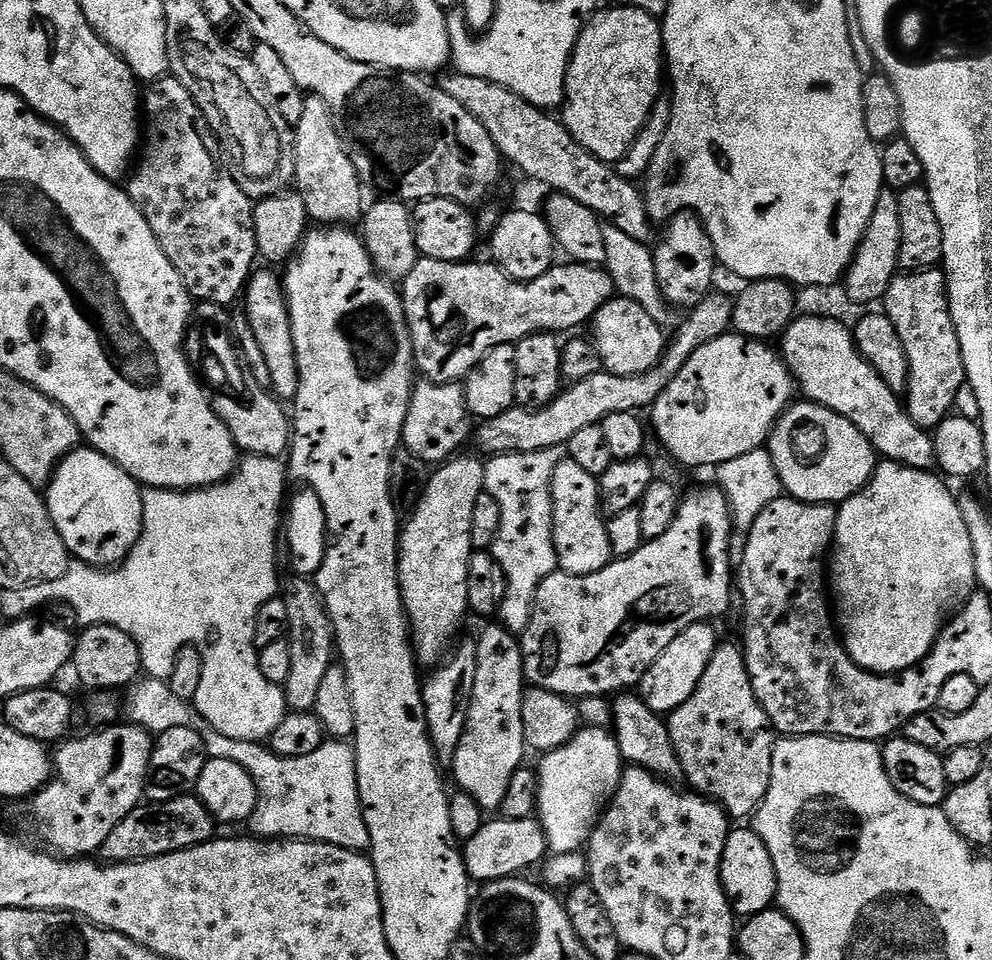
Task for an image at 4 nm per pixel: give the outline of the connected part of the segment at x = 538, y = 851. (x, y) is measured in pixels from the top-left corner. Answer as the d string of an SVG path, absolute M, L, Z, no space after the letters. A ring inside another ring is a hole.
M488 818L485 819L482 830L478 830L478 834L474 834L474 838L463 841L462 851L469 877L473 881L487 882L505 880L511 876L519 877L521 874L527 873L524 871L534 867L536 863L537 867L549 855L550 849L539 819Z

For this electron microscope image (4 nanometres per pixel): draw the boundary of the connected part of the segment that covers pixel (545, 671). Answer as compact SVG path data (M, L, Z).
M711 487L696 488L688 497L685 495L681 499L674 522L670 522L670 530L666 530L666 534L662 534L662 538L654 538L645 542L634 554L613 559L611 564L594 574L571 576L557 570L550 574L550 578L546 578L542 582L542 586L538 586L536 597L532 603L532 617L526 630L519 637L522 658L524 659L524 679L531 687L552 691L554 694L567 698L579 698L581 696L608 698L613 694L635 689L646 674L646 670L650 670L650 666L654 666L654 662L658 662L658 654L662 654L662 650L666 650L666 646L670 646L670 642L674 642L674 638L678 638L678 634L682 634L682 630L695 624L715 621L715 616L722 615L731 606L732 596L734 600L734 556L731 556L728 551L732 548L734 525L732 514L728 510L728 500L724 493L720 491L719 487Z

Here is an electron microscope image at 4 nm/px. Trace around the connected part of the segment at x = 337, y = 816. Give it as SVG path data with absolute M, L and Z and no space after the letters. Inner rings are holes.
M149 676L139 679L126 695L124 714L131 723L156 736L166 730L186 726L199 733L209 757L229 759L249 772L257 784L257 808L250 819L250 826L257 837L317 840L355 852L369 851L370 830L360 805L356 749L351 743L326 742L314 750L314 754L306 754L302 758L282 758L263 743L218 734L204 716L170 690L167 681Z

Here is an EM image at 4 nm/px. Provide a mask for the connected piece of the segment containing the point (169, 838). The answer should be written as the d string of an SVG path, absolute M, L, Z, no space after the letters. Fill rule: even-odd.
M196 794L179 796L165 804L149 803L126 814L126 818L122 818L122 822L110 830L110 838L106 838L98 856L101 861L114 864L158 858L206 843L217 835L216 828L217 819Z

